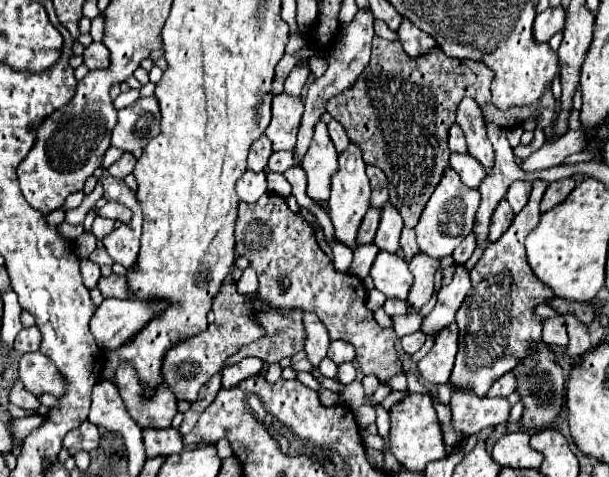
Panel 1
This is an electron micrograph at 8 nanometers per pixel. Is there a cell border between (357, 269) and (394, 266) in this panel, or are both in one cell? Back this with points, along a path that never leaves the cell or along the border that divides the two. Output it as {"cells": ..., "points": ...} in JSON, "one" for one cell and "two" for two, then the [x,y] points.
{"cells":"two","points":[[369,274],[370,269],[372,268],[372,265],[374,264],[374,261],[376,260],[376,257],[378,256],[378,253],[381,250]]}

